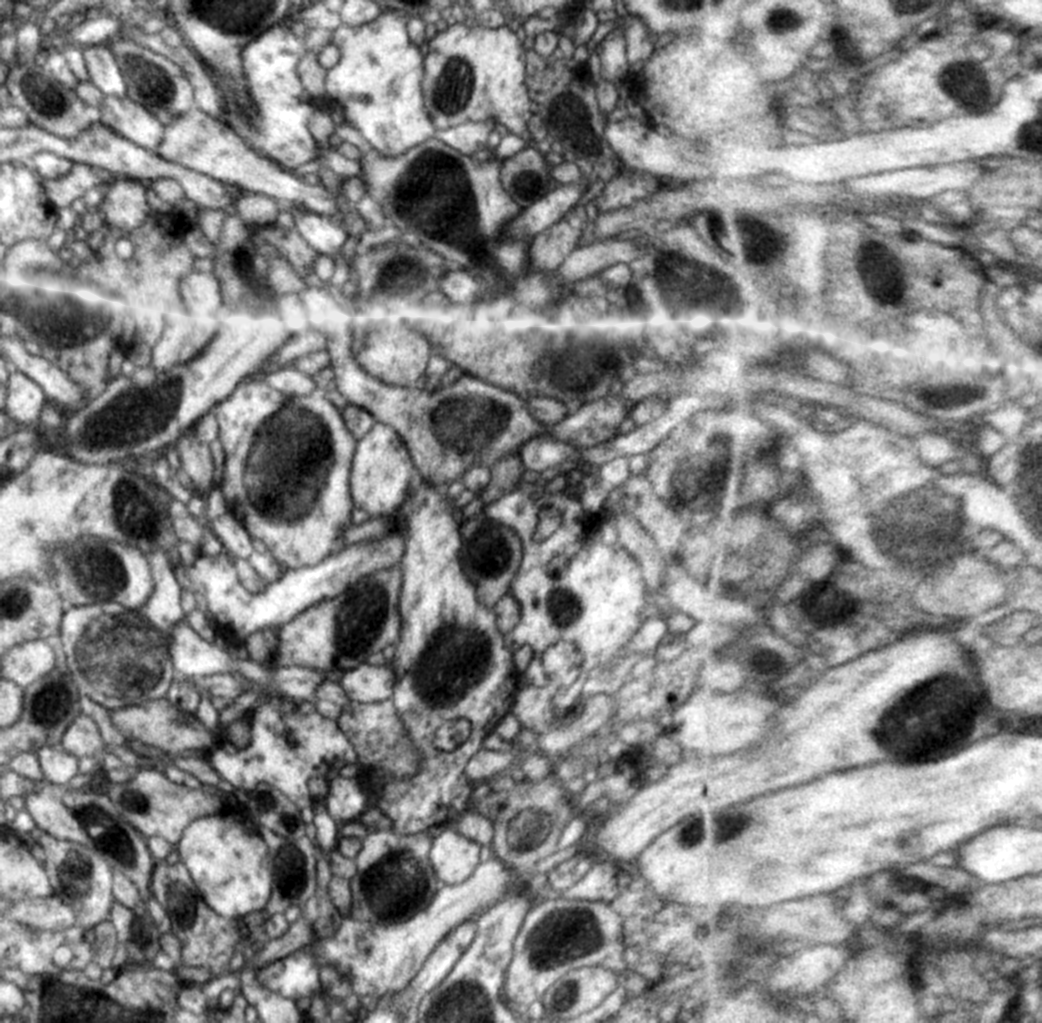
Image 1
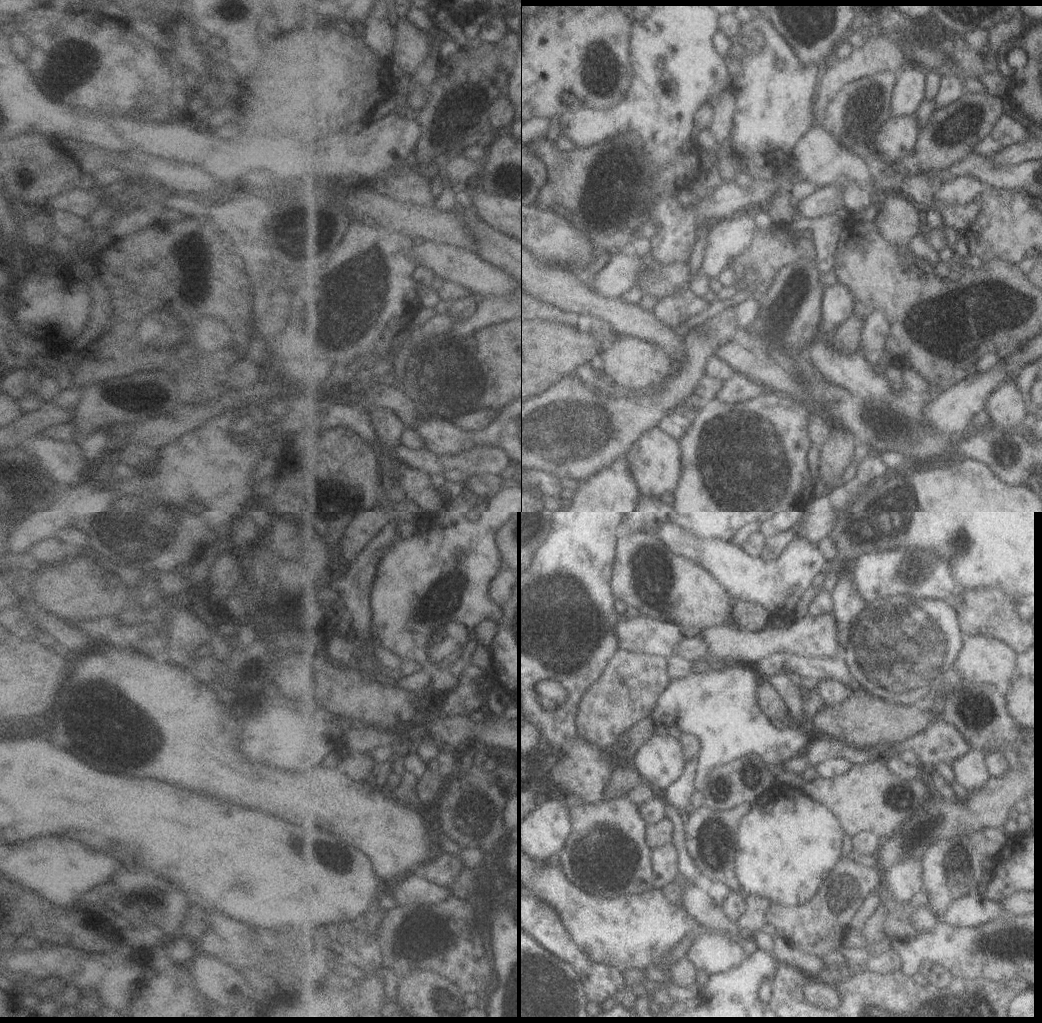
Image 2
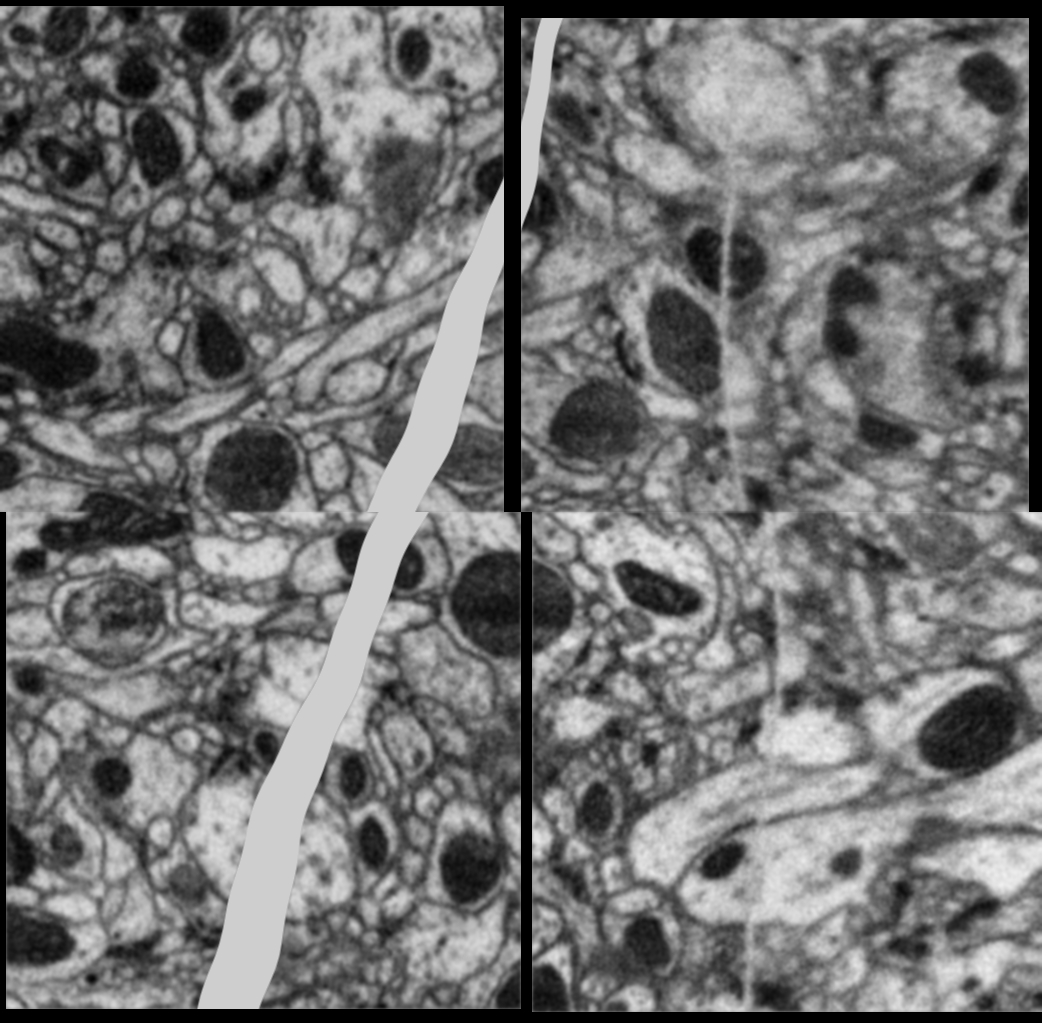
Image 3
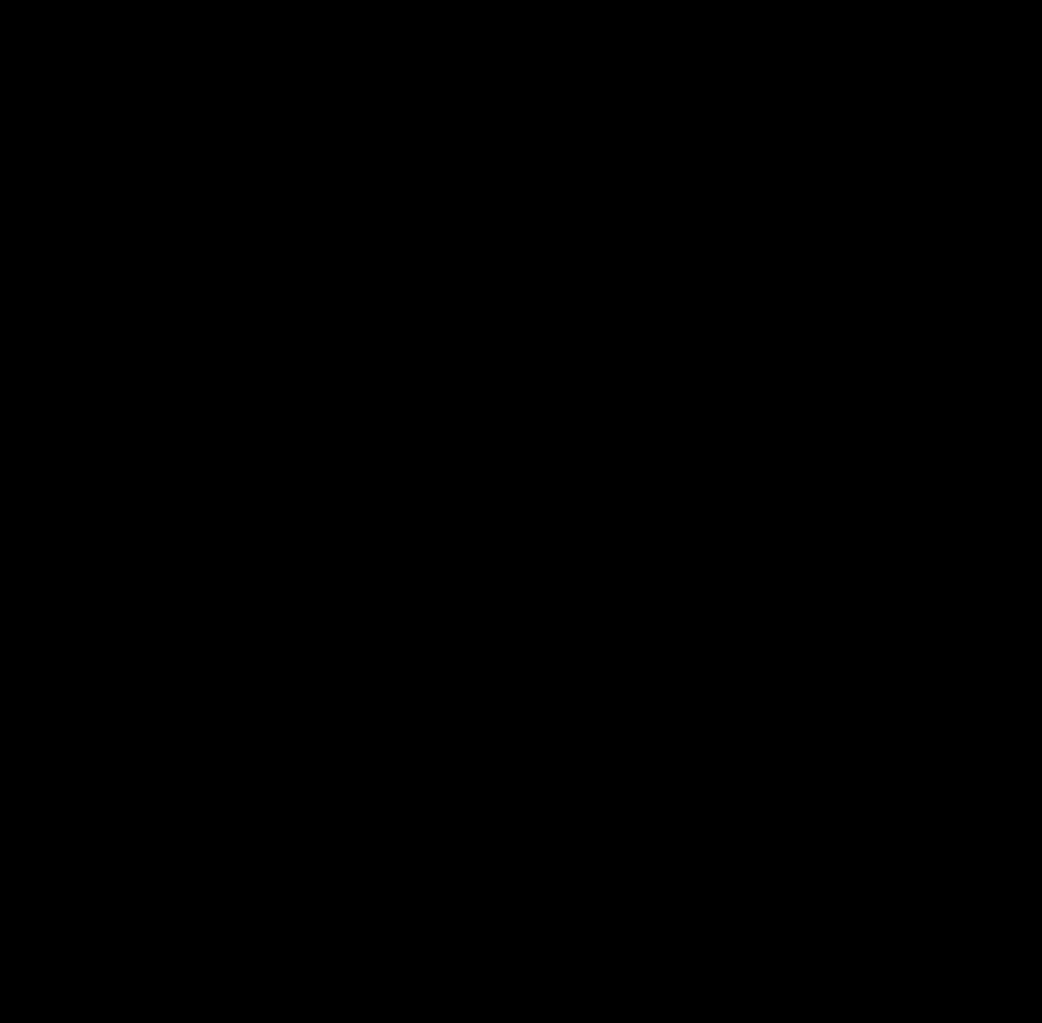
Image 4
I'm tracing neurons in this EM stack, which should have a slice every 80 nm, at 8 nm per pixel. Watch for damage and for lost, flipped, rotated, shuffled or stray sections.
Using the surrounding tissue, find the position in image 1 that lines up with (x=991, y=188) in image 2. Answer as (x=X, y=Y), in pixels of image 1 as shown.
(x=25, y=165)

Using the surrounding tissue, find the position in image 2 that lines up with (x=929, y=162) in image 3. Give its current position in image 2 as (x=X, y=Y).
(x=123, y=141)

